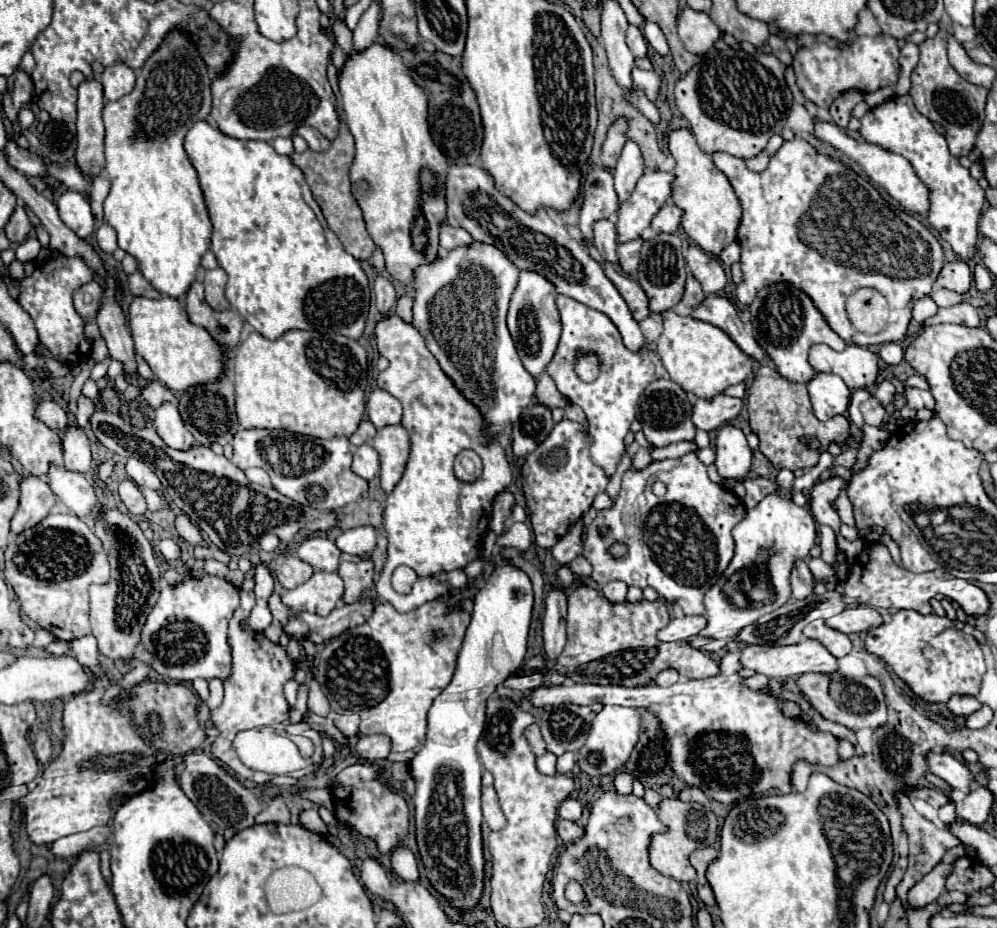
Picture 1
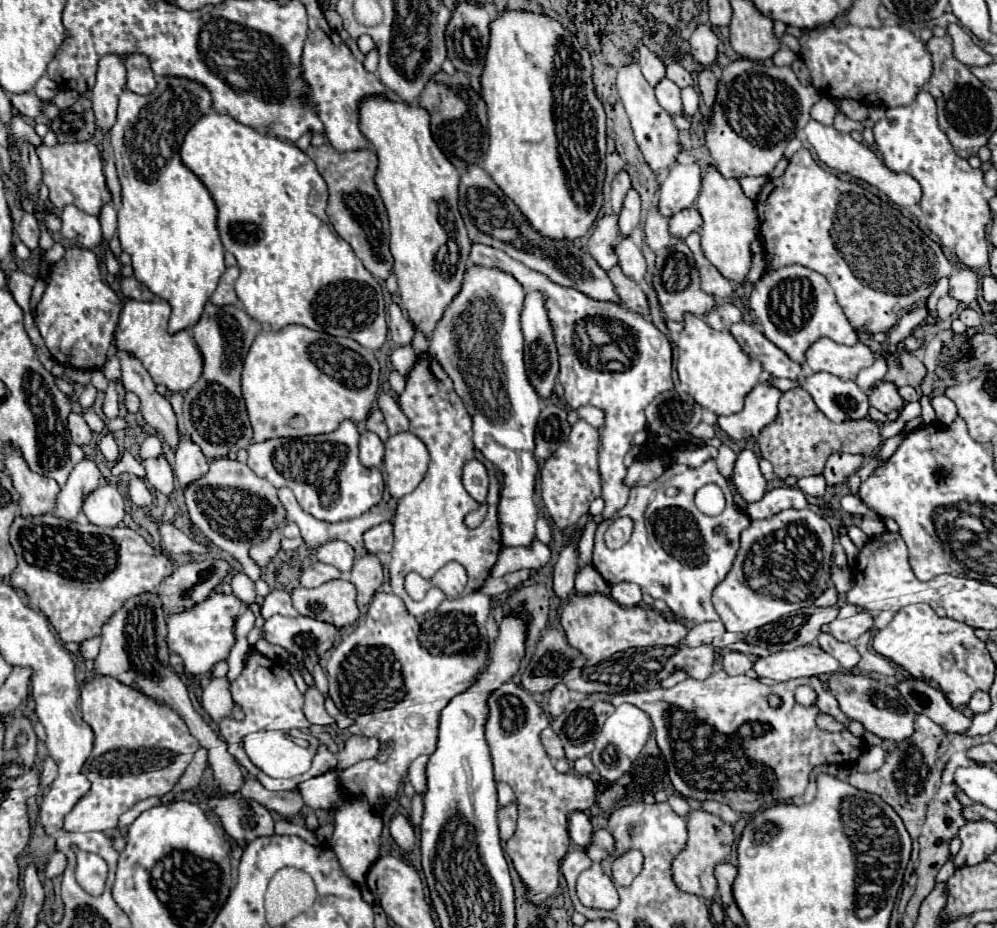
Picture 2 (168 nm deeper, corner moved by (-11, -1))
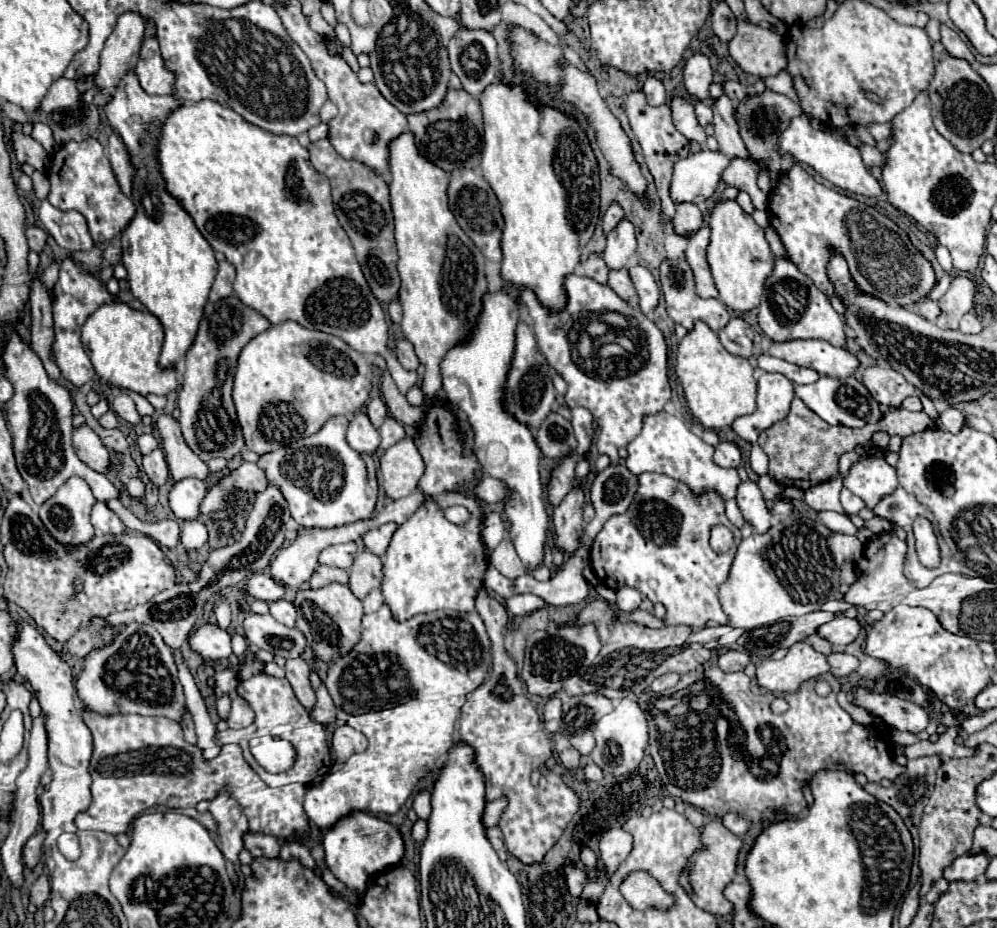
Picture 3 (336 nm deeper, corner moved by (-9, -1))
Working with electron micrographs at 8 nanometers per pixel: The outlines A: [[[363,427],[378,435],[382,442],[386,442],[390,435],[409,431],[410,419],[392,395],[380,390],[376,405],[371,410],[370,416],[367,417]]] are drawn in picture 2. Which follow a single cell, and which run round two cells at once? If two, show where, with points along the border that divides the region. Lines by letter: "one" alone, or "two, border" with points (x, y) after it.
A: two, border (375, 407), (382, 415), (390, 434)

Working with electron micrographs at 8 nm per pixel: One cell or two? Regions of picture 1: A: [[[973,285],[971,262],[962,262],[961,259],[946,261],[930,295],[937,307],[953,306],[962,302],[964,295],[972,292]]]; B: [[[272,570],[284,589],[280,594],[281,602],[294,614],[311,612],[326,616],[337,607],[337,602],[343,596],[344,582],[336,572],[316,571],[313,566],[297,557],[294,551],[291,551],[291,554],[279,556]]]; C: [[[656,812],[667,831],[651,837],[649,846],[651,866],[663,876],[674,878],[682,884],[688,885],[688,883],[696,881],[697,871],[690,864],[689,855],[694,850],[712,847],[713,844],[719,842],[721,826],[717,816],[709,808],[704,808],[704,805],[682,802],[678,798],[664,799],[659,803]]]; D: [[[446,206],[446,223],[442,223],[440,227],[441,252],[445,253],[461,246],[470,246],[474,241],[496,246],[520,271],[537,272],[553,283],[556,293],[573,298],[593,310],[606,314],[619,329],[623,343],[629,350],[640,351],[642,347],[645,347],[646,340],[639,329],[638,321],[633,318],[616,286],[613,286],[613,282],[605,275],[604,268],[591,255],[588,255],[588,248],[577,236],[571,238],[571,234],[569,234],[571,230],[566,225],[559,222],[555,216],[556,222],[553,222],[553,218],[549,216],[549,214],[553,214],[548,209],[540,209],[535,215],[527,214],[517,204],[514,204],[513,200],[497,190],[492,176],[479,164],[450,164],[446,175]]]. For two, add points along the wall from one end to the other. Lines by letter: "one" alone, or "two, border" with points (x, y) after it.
A: two, border (935, 287), (945, 287), (963, 295)
B: two, border (315, 570), (303, 583), (284, 590)
C: one
D: two, border (446, 223), (463, 228), (474, 240)

